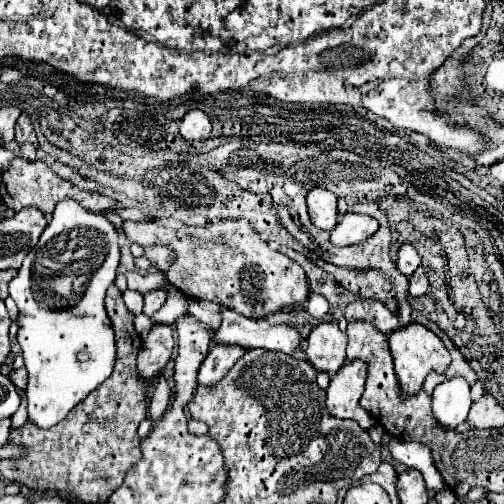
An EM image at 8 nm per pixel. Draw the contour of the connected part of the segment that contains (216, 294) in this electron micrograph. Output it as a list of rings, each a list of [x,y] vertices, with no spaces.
[[[224,219],[220,223],[208,223],[204,227],[182,227],[182,229],[168,229],[152,221],[124,221],[122,229],[132,243],[138,243],[142,247],[148,247],[154,243],[172,247],[176,259],[166,271],[166,277],[176,289],[180,289],[190,299],[206,299],[206,301],[224,305],[228,309],[234,309],[240,315],[248,315],[250,319],[266,319],[284,309],[306,309],[310,285],[308,285],[308,277],[304,269],[296,261],[286,257],[284,253],[272,251],[258,237],[258,233],[250,227],[246,219],[242,221]]]

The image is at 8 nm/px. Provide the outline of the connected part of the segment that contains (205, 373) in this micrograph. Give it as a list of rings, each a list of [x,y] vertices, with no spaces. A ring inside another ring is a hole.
[[[214,345],[204,363],[200,365],[198,371],[198,385],[216,385],[236,363],[236,359],[240,359],[244,355],[246,349],[242,347],[224,347],[224,345]]]

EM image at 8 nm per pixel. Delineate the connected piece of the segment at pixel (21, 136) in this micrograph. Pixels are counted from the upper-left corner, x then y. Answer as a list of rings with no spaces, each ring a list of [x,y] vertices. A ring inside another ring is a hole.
[[[20,115],[18,117],[18,123],[16,123],[16,143],[22,147],[24,143],[32,143],[34,147],[38,147],[38,141],[36,141],[36,133],[32,129],[32,123],[28,119],[28,115]]]

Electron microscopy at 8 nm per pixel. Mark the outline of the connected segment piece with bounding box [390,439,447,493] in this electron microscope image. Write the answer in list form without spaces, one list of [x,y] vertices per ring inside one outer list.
[[[392,439],[390,441],[390,453],[394,459],[398,459],[400,463],[404,463],[406,467],[414,467],[422,473],[422,477],[426,479],[426,487],[428,491],[442,491],[447,485],[442,479],[442,475],[438,473],[438,469],[434,467],[434,459],[430,449],[426,449],[426,445],[418,445],[418,443],[410,443],[410,441],[400,441],[400,439]]]

